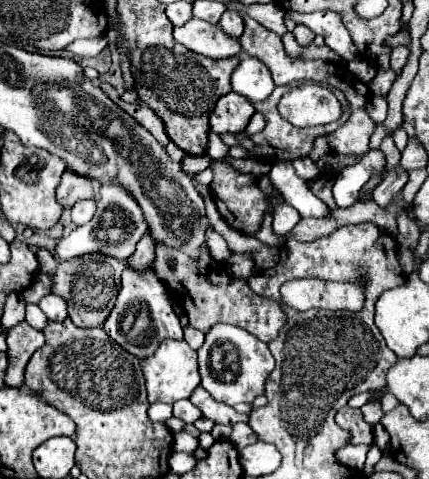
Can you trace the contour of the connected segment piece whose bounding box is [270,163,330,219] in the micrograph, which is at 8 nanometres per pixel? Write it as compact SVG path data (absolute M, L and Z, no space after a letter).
M276 163L270 169L270 179L282 193L282 197L302 215L302 217L326 217L330 213L328 205L316 197L308 183L300 179L290 163Z

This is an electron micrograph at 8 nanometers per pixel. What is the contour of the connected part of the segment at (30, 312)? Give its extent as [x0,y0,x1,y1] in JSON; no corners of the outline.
[26,303,48,329]

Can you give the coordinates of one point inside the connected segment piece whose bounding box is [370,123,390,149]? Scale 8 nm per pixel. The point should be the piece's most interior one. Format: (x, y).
(381, 131)

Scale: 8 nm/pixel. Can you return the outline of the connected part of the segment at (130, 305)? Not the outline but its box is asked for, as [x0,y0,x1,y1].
[104,267,182,357]

